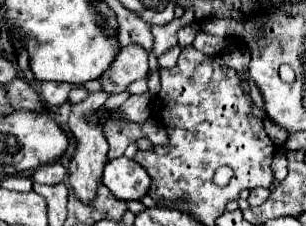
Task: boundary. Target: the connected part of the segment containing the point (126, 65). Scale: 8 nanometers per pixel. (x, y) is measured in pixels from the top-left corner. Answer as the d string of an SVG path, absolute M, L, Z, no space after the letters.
M137 43L127 45L119 51L111 67L101 75L103 91L121 93L127 87L149 73L149 51Z

